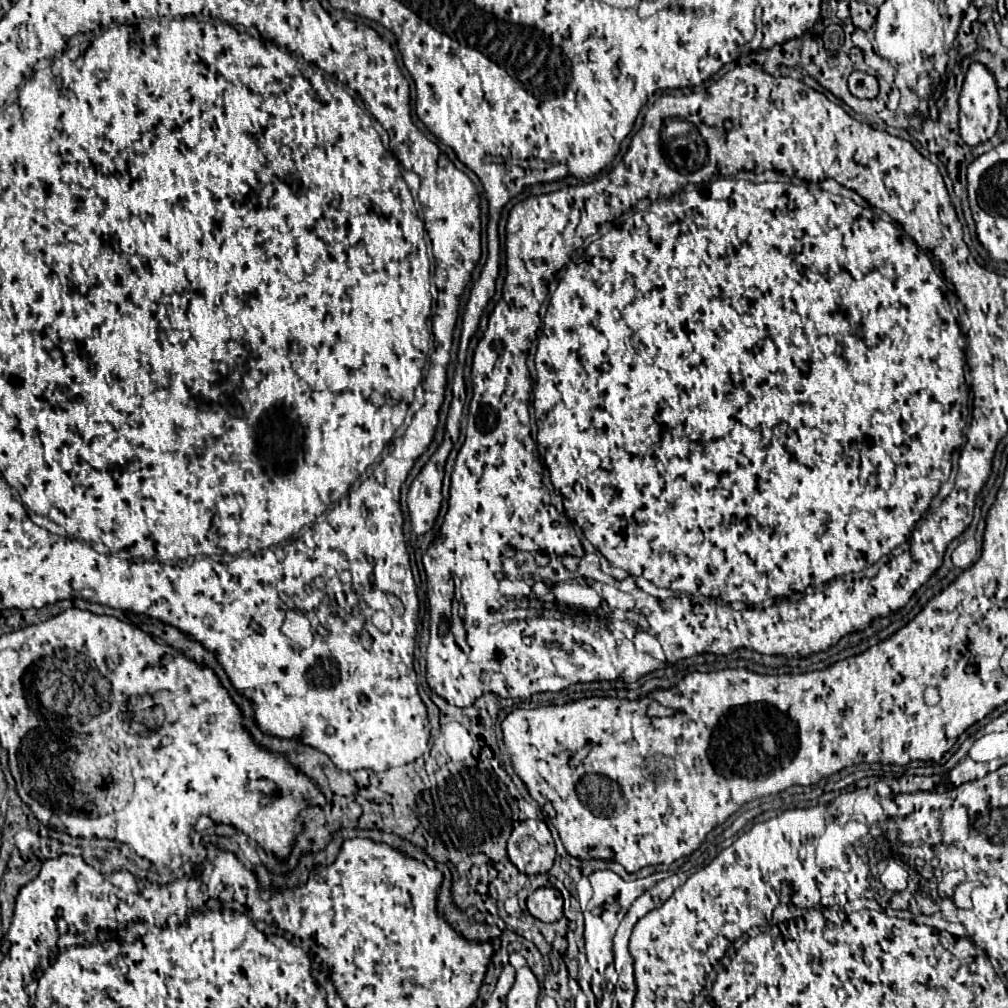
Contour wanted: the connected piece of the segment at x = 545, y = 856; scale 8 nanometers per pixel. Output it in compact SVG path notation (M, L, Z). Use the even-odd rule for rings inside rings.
M526 819L516 825L508 839L508 857L520 873L548 873L554 865L556 847L546 823L540 819Z

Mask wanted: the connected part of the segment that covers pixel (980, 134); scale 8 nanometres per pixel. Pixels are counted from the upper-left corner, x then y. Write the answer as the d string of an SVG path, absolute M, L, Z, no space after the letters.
M972 63L966 73L962 93L960 93L960 137L964 139L966 145L976 147L978 143L984 143L996 135L998 119L1000 119L998 101L1000 97L998 97L994 75L982 63Z

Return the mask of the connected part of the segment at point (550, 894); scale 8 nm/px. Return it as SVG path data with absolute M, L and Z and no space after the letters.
M536 889L532 895L528 895L528 911L532 917L554 923L562 917L564 899L558 889Z

